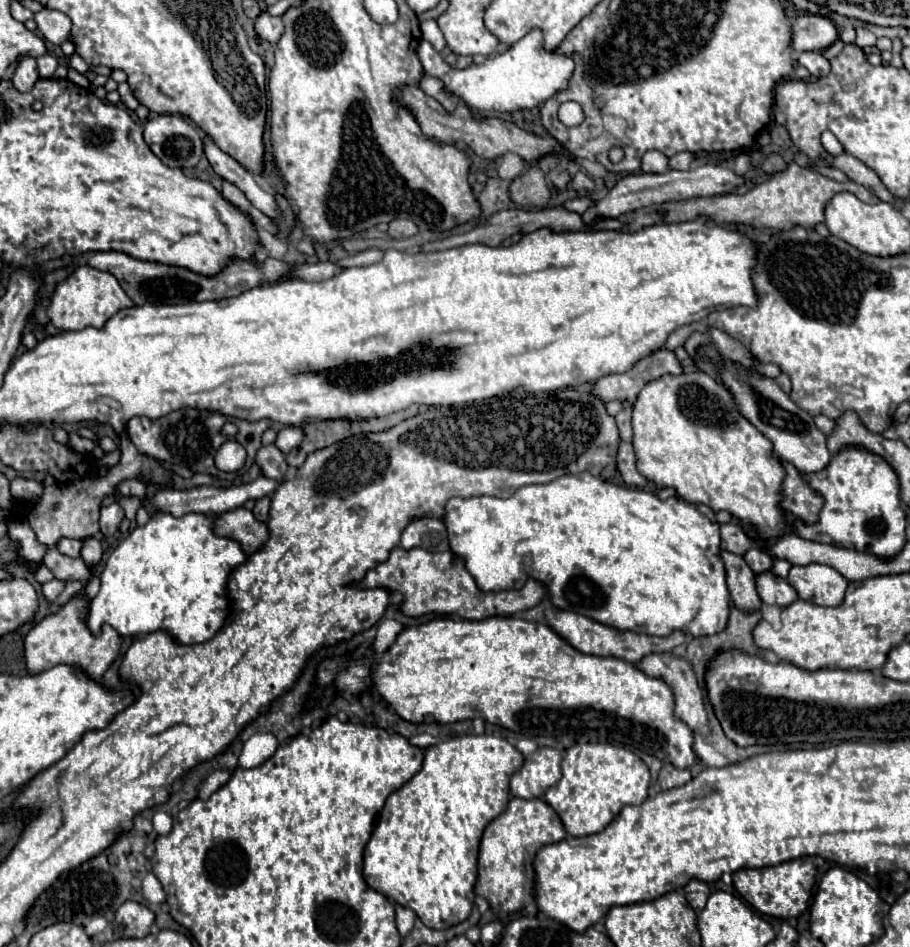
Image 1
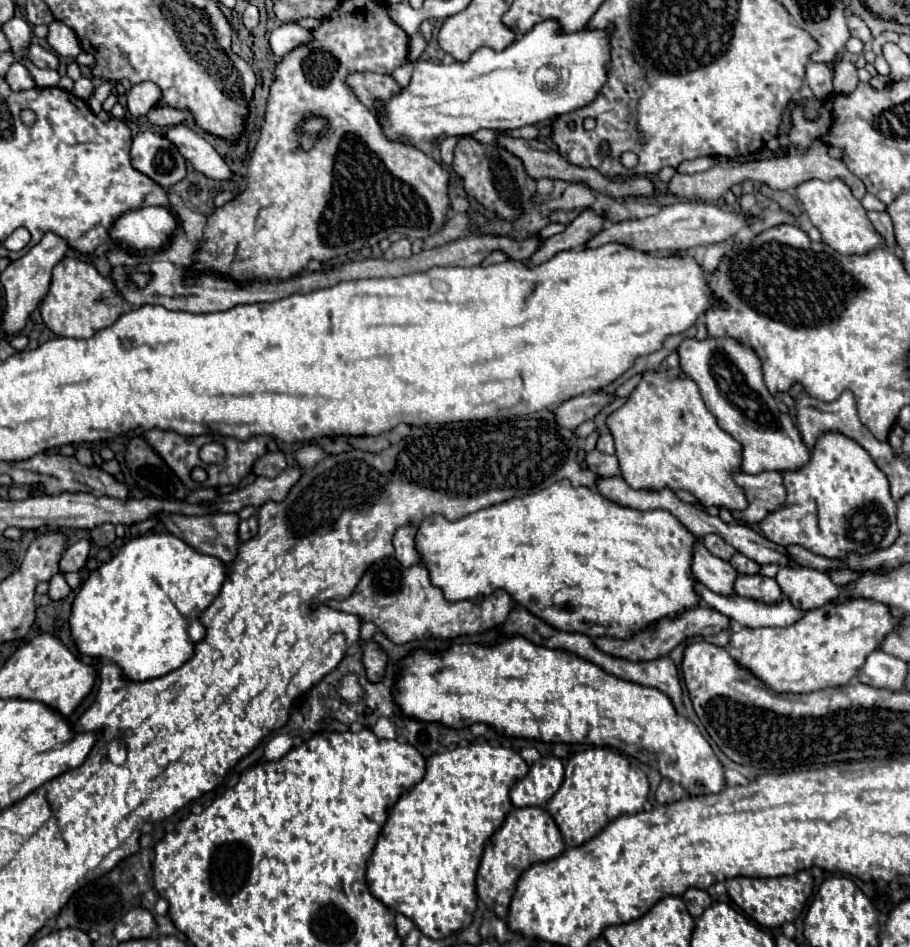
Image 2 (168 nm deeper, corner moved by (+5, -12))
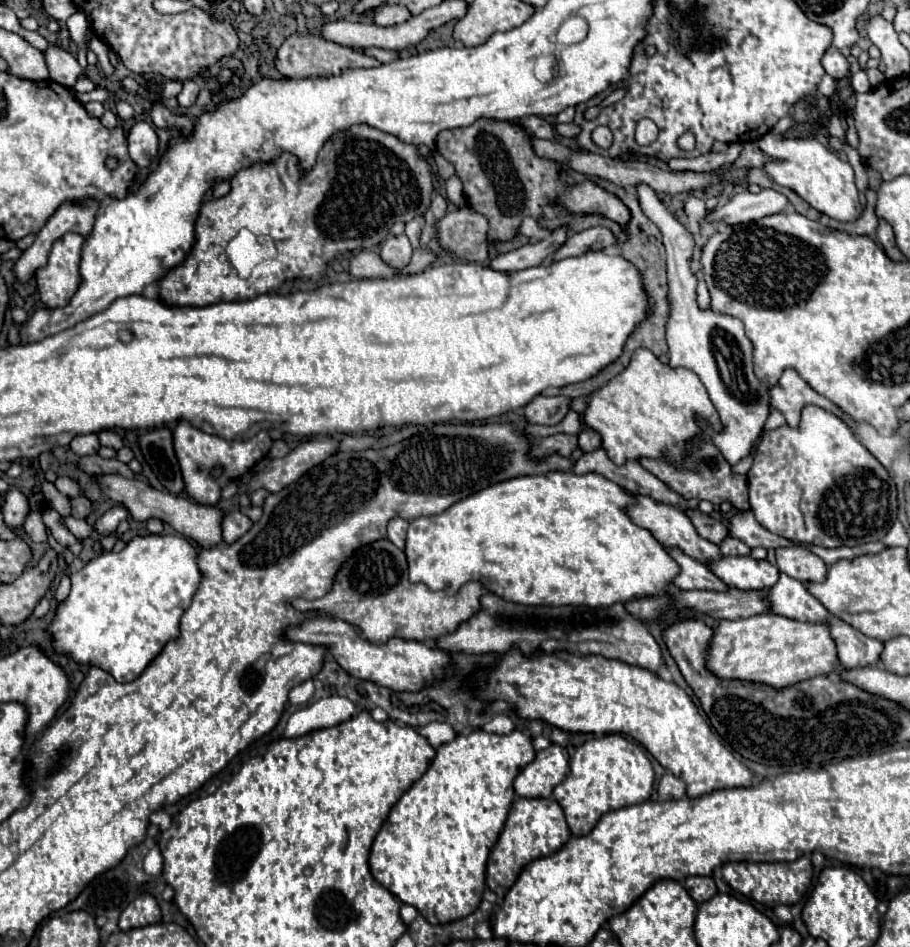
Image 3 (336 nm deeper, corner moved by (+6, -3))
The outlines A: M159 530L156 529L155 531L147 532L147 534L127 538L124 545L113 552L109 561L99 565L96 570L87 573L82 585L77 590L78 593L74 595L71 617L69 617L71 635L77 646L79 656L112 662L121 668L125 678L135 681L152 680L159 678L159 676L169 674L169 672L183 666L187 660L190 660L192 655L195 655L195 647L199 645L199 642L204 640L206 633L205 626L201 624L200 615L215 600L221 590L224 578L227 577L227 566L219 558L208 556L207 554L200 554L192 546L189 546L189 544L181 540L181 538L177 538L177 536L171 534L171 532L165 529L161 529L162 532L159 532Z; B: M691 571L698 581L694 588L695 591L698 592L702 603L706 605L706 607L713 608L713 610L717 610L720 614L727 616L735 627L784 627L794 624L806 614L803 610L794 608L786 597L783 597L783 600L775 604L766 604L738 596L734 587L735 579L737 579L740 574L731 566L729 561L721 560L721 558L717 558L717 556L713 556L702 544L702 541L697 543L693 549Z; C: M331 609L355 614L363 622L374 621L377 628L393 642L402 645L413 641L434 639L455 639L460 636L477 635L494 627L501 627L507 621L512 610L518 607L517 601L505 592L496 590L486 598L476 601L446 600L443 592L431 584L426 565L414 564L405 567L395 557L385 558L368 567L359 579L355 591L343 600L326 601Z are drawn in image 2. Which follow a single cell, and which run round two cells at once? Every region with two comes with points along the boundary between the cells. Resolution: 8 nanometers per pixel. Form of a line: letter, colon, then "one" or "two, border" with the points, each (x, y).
A: one
B: two, border (698, 581), (720, 594), (730, 595), (735, 593)
C: one

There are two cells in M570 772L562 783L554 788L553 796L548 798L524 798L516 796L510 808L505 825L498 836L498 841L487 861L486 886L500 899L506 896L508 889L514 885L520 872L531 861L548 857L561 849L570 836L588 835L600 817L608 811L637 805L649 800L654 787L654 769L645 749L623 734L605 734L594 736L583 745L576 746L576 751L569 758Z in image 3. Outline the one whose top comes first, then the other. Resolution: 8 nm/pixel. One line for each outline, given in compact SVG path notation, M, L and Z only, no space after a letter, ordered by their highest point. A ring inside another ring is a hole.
M605 734L604 736L594 736L583 745L576 746L576 751L569 758L570 772L562 783L554 788L553 798L562 807L571 836L588 835L600 817L608 811L622 809L630 805L637 805L649 800L654 787L654 769L650 759L647 757L645 749L629 739L623 734Z
M516 796L498 841L488 857L486 886L503 899L526 865L540 857L552 855L568 842L570 836L568 822L556 799Z

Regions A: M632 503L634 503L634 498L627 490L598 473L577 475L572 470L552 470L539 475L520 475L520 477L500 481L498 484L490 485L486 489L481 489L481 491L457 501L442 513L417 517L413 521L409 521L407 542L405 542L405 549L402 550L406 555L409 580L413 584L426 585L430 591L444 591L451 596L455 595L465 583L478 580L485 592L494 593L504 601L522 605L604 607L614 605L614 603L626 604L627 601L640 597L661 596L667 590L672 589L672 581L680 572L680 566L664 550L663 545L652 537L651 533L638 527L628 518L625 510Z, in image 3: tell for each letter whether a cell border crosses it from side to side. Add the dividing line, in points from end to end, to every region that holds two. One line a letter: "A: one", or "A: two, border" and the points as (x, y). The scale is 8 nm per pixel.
A: one

